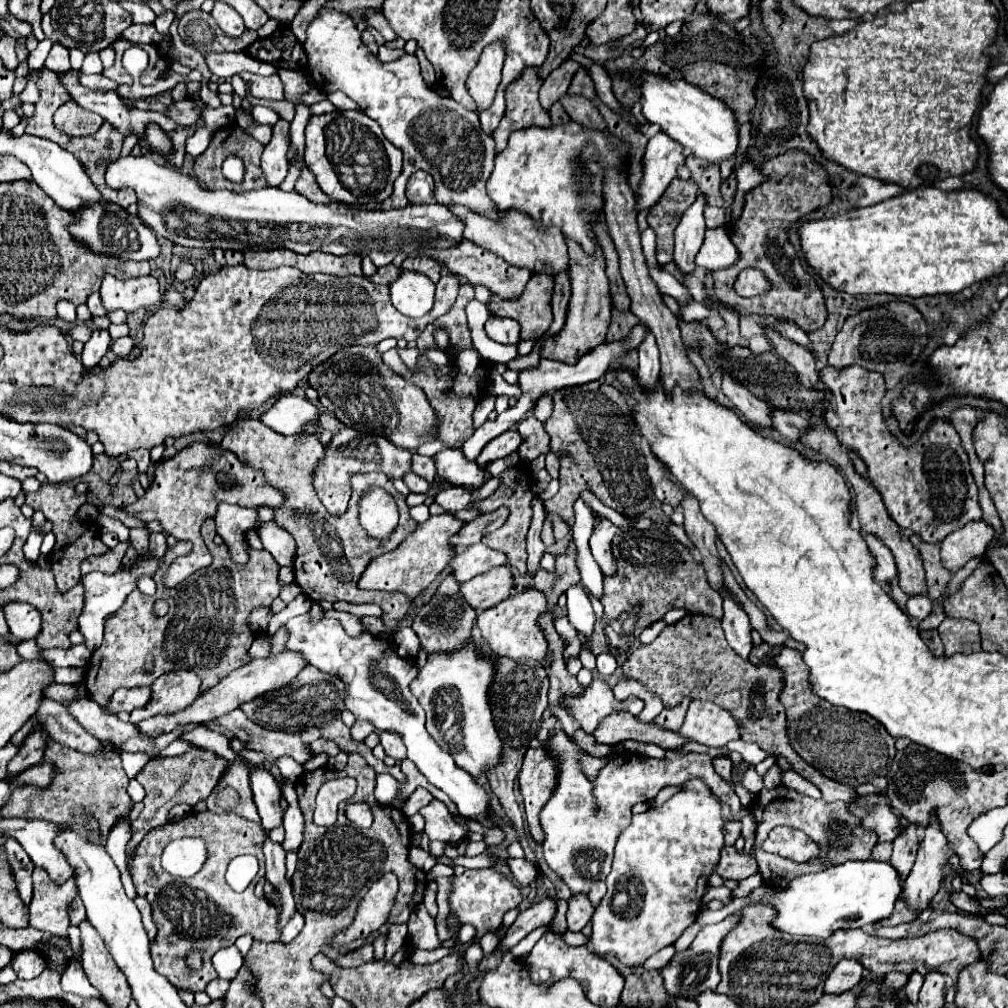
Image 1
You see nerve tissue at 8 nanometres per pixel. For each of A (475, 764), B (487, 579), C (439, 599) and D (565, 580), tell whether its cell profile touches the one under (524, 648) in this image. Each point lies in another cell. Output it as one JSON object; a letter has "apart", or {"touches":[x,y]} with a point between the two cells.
{"A":{"touches":[487,645]},"B":{"touches":[498,602]},"C":{"touches":[476,620]},"D":{"touches":[544,594]}}

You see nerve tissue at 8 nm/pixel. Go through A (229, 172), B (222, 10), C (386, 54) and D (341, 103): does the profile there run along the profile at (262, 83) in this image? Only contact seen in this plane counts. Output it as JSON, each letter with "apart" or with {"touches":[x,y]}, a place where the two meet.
{"A":"apart","B":"apart","C":"apart","D":"apart"}

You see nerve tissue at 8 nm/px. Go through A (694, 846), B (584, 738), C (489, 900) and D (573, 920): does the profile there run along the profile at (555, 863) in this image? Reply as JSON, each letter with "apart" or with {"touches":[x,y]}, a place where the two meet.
{"A":{"touches":[614,847]},"B":{"touches":[580,746]},"C":"apart","D":{"touches":[586,894]}}

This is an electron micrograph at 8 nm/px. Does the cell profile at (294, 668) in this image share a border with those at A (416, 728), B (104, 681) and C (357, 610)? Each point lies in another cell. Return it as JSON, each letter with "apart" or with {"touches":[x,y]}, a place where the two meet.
{"A":{"touches":[299,653]},"B":{"touches":[226,676]},"C":"apart"}

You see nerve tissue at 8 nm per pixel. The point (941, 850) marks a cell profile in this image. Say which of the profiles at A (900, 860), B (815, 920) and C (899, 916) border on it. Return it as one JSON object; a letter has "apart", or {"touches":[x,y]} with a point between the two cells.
{"A":{"touches":[916,854]},"B":{"touches":[902,887]},"C":{"touches":[908,904]}}

